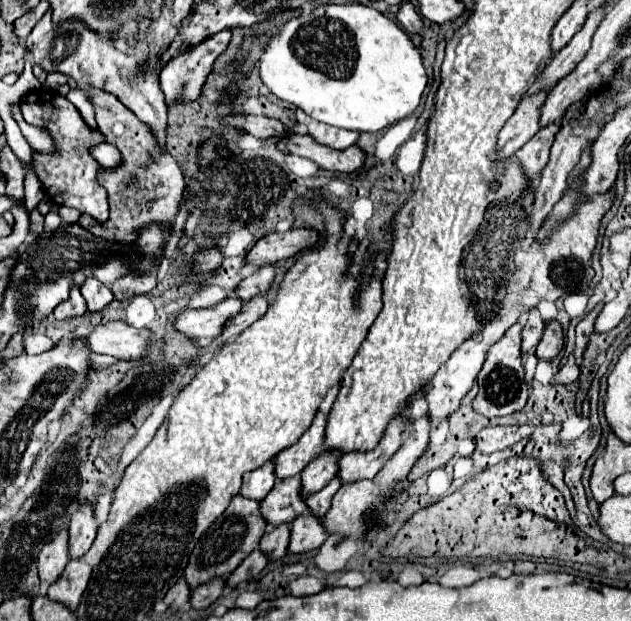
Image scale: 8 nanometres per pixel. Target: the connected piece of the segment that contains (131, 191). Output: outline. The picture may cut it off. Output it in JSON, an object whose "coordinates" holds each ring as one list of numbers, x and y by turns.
{"coordinates":[[90,88,90,96,96,106,100,134,106,138,108,144,120,150,122,160,114,168,100,166,98,170,98,182,108,192,110,218,102,224,96,222,92,216,82,214,78,222,92,234,122,244,134,242,134,230,150,222,162,222,166,230,172,228,174,216,178,212,178,206,182,204,182,194,184,194,184,176,180,166,176,164,176,160,166,148,158,146,154,132,144,122,140,122,136,114,128,110,116,96,94,88]]}

